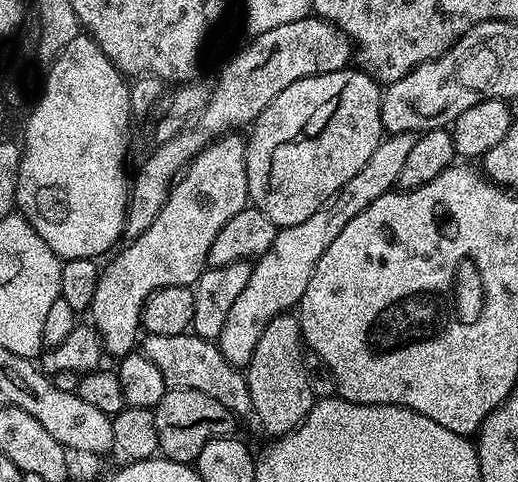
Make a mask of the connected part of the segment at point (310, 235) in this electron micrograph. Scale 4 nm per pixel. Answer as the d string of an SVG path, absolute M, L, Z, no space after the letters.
M398 133L381 140L378 150L370 154L370 162L346 186L322 205L306 222L298 222L298 226L281 228L277 231L270 250L252 264L250 282L246 282L246 290L238 294L234 306L230 306L230 314L226 314L226 322L222 326L222 334L218 338L220 353L237 366L246 366L254 354L254 346L258 346L258 338L262 338L262 330L274 317L287 313L299 305L302 294L306 294L306 286L310 286L310 278L314 274L314 266L318 266L318 258L342 234L342 226L350 222L370 202L382 198L382 194L393 191L400 183L400 175L406 166L406 157L414 150L417 137L413 133Z

